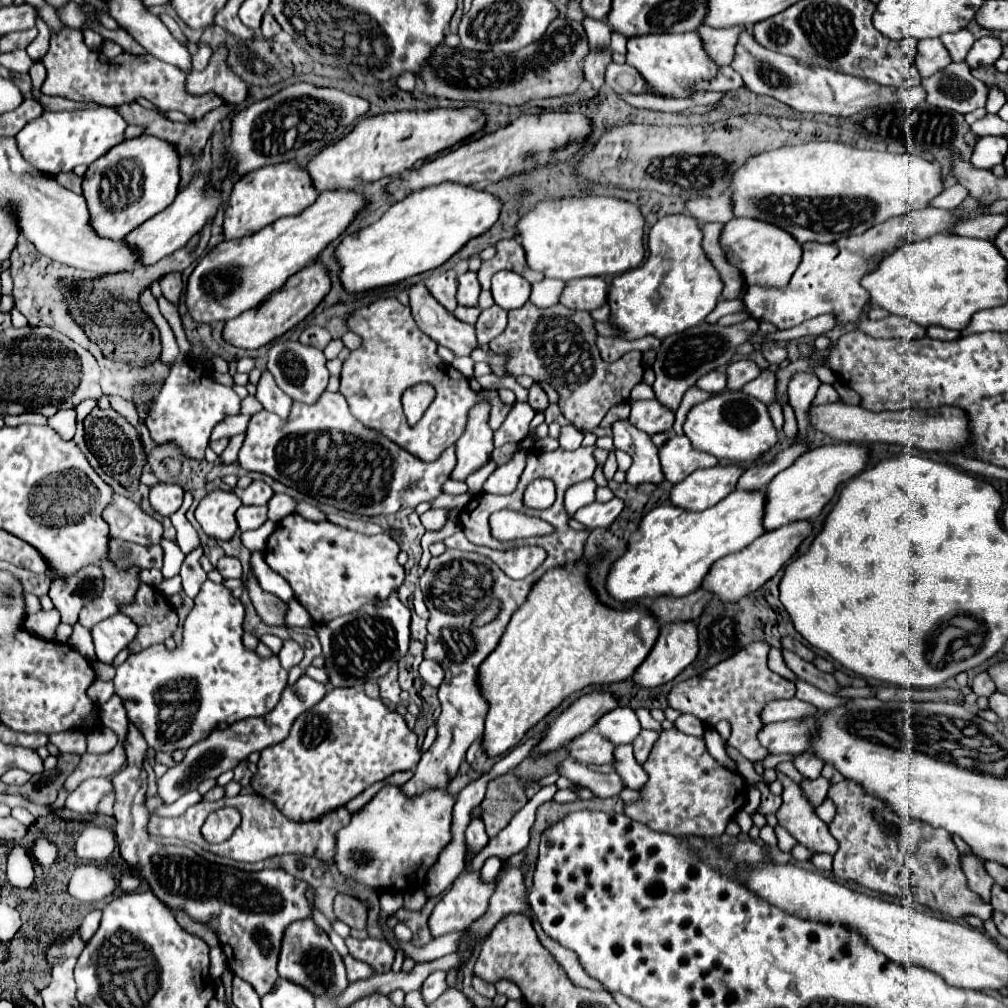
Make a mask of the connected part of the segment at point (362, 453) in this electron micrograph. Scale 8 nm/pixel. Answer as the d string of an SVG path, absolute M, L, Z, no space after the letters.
M323 392L317 404L293 402L287 420L281 420L279 416L267 410L255 414L249 422L245 444L239 452L239 464L249 472L251 470L263 472L283 482L285 486L291 488L295 486L295 490L309 494L321 504L335 506L345 512L363 514L363 516L379 516L379 514L393 514L403 508L415 508L421 502L430 502L437 498L442 493L441 486L451 476L451 468L455 468L455 446L447 448L433 462L421 462L417 456L411 456L403 448L399 448L397 452L397 444L387 440L375 430L367 430L367 442L365 442L365 426L359 420L355 420L355 416L349 412L343 394Z

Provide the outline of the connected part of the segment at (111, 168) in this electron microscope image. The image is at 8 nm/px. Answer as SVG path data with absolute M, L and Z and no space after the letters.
M137 136L133 140L123 140L123 144L117 144L107 152L107 156L101 156L95 160L95 164L89 166L85 178L83 178L83 196L87 200L89 212L91 212L91 224L95 232L103 238L121 240L131 230L135 230L145 220L153 218L161 210L165 210L177 196L179 190L179 154L171 144L155 138L155 136Z

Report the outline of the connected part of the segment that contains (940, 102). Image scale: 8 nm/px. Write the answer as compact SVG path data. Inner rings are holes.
M949 64L945 70L923 80L923 88L927 90L929 104L959 114L969 114L987 102L985 84L971 76L967 64Z

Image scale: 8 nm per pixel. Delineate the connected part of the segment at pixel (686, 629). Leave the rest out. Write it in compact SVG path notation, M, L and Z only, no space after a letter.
M689 620L689 622L683 622L683 624L663 624L661 626L661 634L657 638L657 644L653 646L653 650L649 652L649 656L645 658L645 662L637 668L633 680L639 686L645 686L645 688L661 686L661 684L673 680L677 674L681 674L695 660L697 652L699 652L697 622Z

